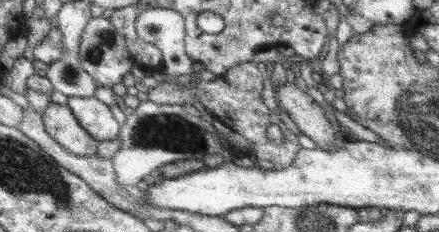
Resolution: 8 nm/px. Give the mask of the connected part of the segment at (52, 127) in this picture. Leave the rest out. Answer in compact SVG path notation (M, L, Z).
M51 102L49 108L44 112L44 121L49 134L72 153L81 156L97 155L99 142L84 127L84 124L81 124L69 104Z

